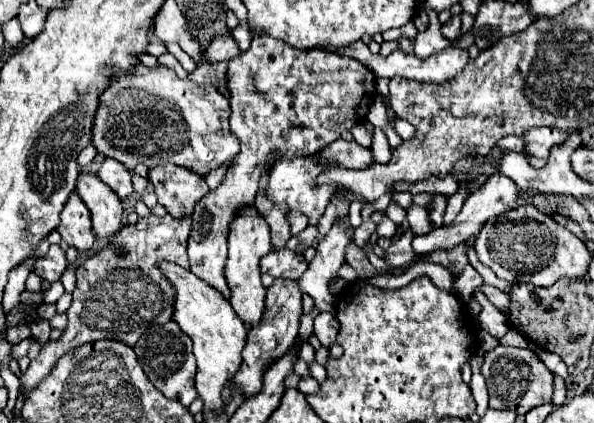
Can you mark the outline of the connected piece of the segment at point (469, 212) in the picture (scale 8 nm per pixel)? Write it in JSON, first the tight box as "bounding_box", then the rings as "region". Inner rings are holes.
{"bounding_box":[412,172,520,254],"region":[[[500,172],[498,174],[492,174],[482,188],[478,188],[476,192],[472,192],[464,200],[464,206],[462,206],[460,214],[454,218],[454,222],[450,226],[434,228],[430,234],[416,236],[412,240],[412,248],[414,248],[416,254],[430,254],[434,250],[450,250],[450,248],[458,246],[460,242],[464,242],[466,238],[470,238],[472,234],[478,234],[486,220],[496,218],[498,214],[516,208],[518,206],[518,200],[520,200],[520,188],[516,188],[516,184],[512,184],[512,180],[508,180],[508,176],[504,176]]]}

